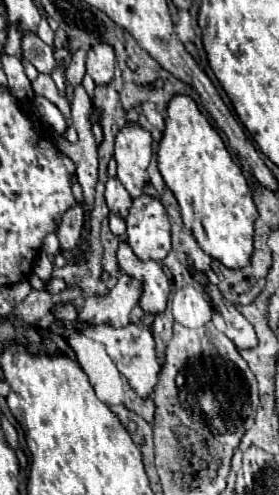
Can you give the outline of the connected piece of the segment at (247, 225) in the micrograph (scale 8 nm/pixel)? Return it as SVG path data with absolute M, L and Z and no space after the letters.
M173 96L165 112L165 132L159 144L159 172L179 202L183 224L193 232L197 244L205 254L219 260L225 268L243 268L251 260L253 254L253 230L259 212L255 208L251 190L247 180L241 174L241 168L233 162L231 154L227 152L221 136L209 124L209 120L199 112L197 104L189 96Z

